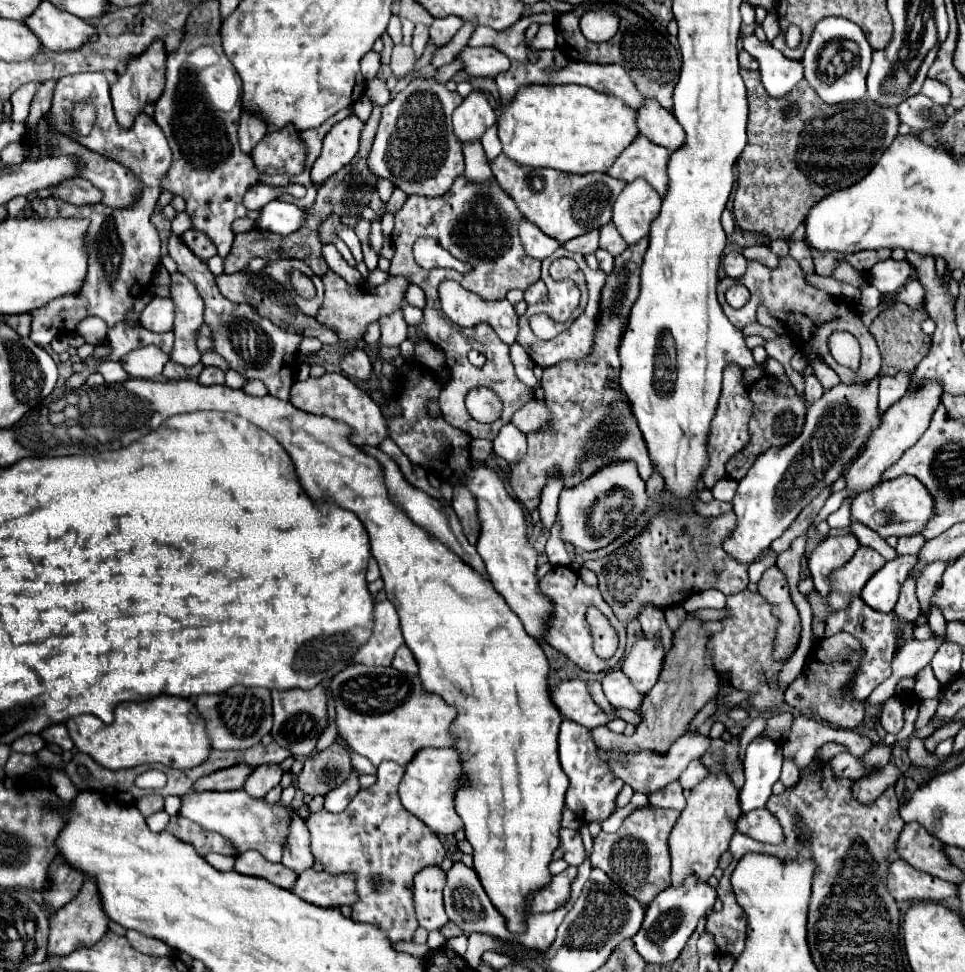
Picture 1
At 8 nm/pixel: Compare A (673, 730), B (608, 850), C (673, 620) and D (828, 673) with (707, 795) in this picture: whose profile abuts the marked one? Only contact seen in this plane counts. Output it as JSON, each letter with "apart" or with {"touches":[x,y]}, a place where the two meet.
{"A":"apart","B":{"touches":[668,848]},"C":"apart","D":"apart"}

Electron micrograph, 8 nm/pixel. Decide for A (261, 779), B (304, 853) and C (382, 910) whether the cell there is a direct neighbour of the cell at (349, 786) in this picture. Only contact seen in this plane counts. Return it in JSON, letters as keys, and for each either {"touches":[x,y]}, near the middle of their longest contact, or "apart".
{"A":"apart","B":"apart","C":{"touches":[345,807]}}

